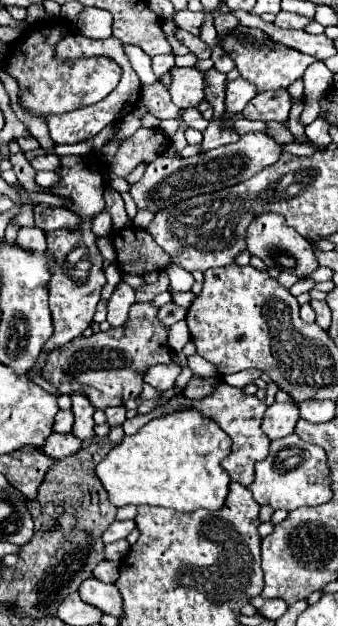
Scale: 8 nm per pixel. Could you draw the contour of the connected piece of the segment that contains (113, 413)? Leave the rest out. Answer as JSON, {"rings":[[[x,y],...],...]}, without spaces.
{"rings":[[[117,406],[117,408],[107,408],[107,410],[105,410],[105,416],[107,416],[109,426],[123,424],[123,422],[125,422],[125,408],[123,408],[123,406]]]}

